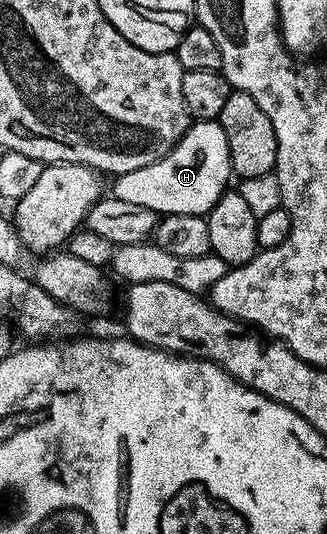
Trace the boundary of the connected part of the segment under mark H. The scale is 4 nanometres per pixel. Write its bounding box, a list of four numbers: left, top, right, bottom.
[111,120,231,216]

